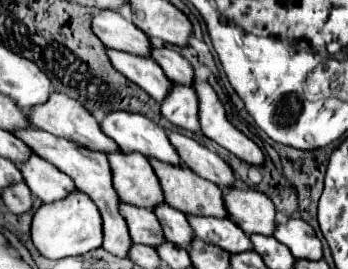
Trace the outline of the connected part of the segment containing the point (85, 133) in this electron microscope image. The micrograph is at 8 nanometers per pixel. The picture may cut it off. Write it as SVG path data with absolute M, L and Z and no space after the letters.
M52 93L48 97L46 103L42 105L34 105L34 109L30 109L26 113L26 117L30 117L30 123L42 131L50 131L54 133L56 137L64 137L68 141L74 141L78 145L84 145L88 149L94 149L94 151L104 151L104 153L112 153L112 151L120 151L120 147L110 139L106 137L102 131L100 131L100 125L98 121L74 99L62 95L62 93Z

